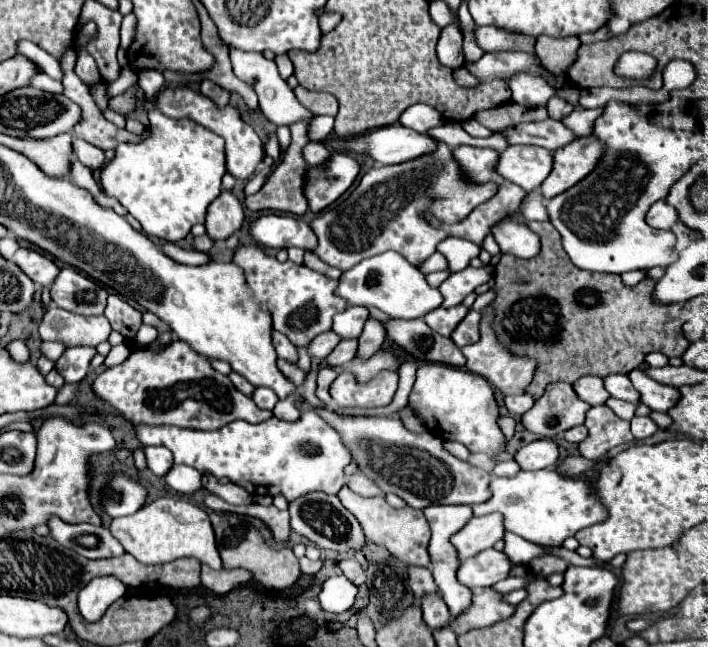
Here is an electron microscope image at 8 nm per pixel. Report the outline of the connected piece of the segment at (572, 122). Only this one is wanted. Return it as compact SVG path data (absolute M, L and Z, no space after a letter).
M575 107L575 111L571 115L567 115L565 119L561 119L575 135L589 135L593 133L593 127L595 127L595 121L597 117L603 115L603 109L579 109Z

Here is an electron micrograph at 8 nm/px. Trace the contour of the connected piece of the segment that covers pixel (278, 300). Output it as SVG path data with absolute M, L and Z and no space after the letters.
M243 245L235 251L233 263L245 273L249 287L257 301L267 301L273 305L273 327L283 333L293 345L307 347L311 339L323 331L331 329L331 319L335 313L345 309L345 301L335 295L337 281L329 279L305 265L295 265L293 261L279 263L275 257L267 257L257 245Z

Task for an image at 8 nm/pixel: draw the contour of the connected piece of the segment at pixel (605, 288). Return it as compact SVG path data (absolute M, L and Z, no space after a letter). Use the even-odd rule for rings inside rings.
M539 223L539 237L541 237L541 253L533 259L519 259L515 255L501 255L501 261L495 267L495 299L489 303L493 311L493 331L497 341L517 357L531 357L537 361L537 371L527 385L525 393L533 399L543 395L543 389L555 381L575 383L581 375L597 375L607 377L611 373L627 374L637 369L645 355L659 351L667 357L681 357L683 351L689 347L689 341L683 337L681 325L683 305L655 305L651 301L651 289L655 281L643 279L635 287L625 287L619 275L609 273L591 273L577 269L567 253L563 251L559 231L551 223ZM577 353L587 355L589 363L581 371L569 369L569 359Z

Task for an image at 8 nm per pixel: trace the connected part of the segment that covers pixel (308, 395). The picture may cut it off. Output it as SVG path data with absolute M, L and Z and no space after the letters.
M311 371L307 381L303 383L305 385L305 401L311 403L311 409L315 407L321 407L321 401L315 397L315 377L317 377L317 371Z

